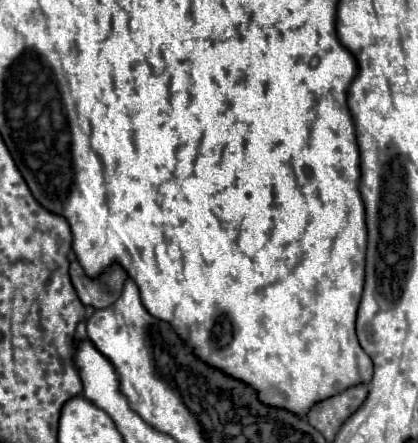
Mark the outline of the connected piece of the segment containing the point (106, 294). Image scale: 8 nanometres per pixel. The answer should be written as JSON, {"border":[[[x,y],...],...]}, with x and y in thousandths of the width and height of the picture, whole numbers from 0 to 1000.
{"border":[[[170,591],[170,637],[184,655],[189,677],[203,691],[232,695],[261,695],[270,677],[289,664],[289,650],[299,641],[299,609],[289,600],[266,600],[242,628],[208,628],[189,591]]]}

